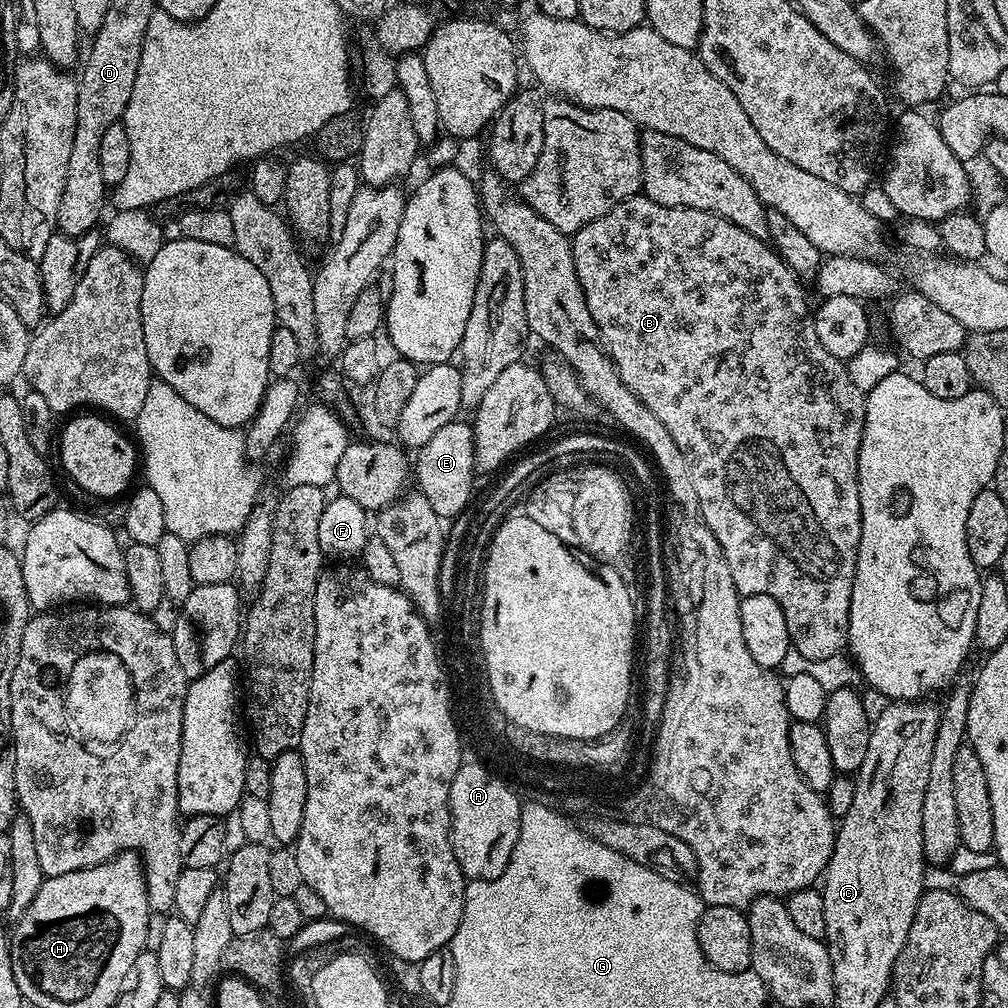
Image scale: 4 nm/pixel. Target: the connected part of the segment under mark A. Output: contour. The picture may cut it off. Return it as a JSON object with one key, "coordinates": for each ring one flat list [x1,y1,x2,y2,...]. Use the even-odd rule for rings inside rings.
{"coordinates":[[461,763,458,774,454,774,454,782,450,782,450,798,448,805,450,806,450,814,452,815,452,849,454,850,454,858,458,858,458,866,462,870,465,881,470,880,493,880,498,878,506,870,506,866,510,862,510,858,514,854,514,846,520,837,520,805,521,797,516,797,516,792,504,780,499,780,494,773,488,768,483,768,483,763,474,764]]}

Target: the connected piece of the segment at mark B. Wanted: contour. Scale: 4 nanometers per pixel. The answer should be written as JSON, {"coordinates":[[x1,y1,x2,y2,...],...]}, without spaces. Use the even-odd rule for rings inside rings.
{"coordinates":[[637,194,626,198,622,202,618,202,618,206,614,206,614,210,602,214,602,218,594,218,594,222,590,222,577,230,571,237,571,242,572,253,574,254,574,270,578,274,578,282,584,291,586,306,590,306,590,314,600,331,599,341,603,344,605,352,614,362,622,382,626,382,626,386,645,404,650,410,650,414,654,414,654,418,658,418,658,422,662,422,662,426,666,426,666,430,670,430,670,438,674,438,674,442,678,442,678,450,682,450,682,454,690,466,690,474,694,478,694,494,698,494,701,518,705,526,710,530,710,534,714,534,718,546,722,546,722,554,730,566,730,578,734,578,734,586,737,592,740,593,741,597,746,597,750,594,770,594,770,598,774,598,774,602,778,602,778,606,782,606,782,614,786,614,786,626,790,630,792,648,798,650,803,657,810,660,820,660,830,658,831,655,843,653,848,648,850,594,854,586,856,555,858,554,860,531,862,530,862,514,860,513,860,499,858,498,858,450,860,449,862,434,864,433,865,393,860,392,852,383,847,363,834,358,834,354,830,354,830,350,826,350,826,346,822,346,822,342,818,342,818,330,816,329,814,312,810,304,808,308,808,300,804,297,803,290,800,289,803,288,801,281,797,280,794,273,789,270,786,262,782,262,782,258,776,253,771,243,754,238,754,234,746,234,746,230,742,230,742,226,734,226,734,222,730,222,726,218,706,210,662,206,643,194]]}

